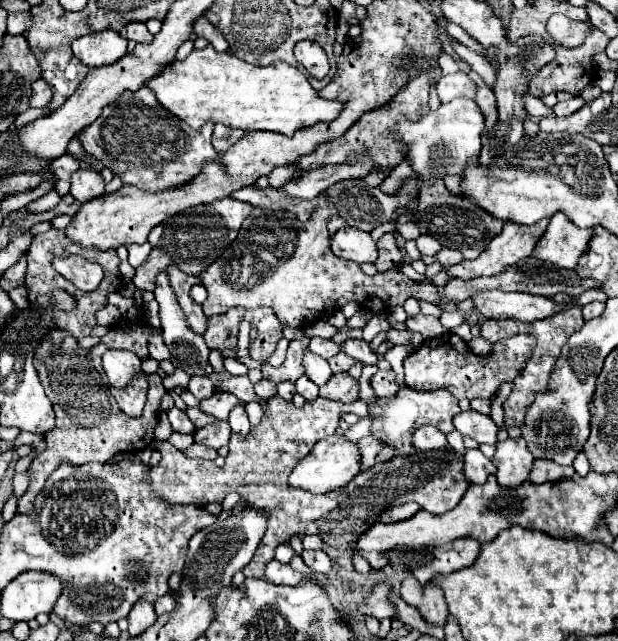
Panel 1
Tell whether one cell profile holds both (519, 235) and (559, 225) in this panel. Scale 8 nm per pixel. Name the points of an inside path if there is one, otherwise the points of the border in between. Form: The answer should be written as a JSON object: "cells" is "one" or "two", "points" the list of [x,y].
{"cells":"two","points":[[532,257],[534,247],[537,245],[539,238],[541,238],[541,236],[545,233],[546,227],[549,223],[549,219]]}

